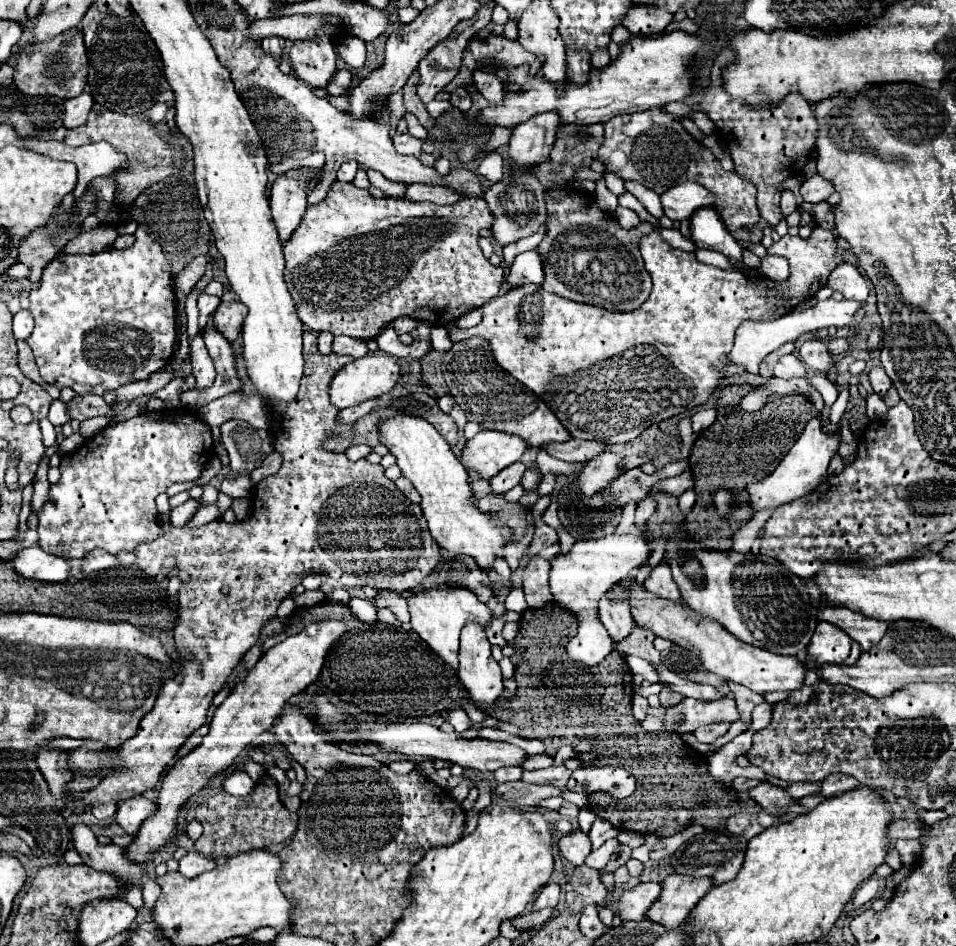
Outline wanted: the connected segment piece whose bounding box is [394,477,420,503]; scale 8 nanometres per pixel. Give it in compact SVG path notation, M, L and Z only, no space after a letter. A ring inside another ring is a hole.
M400 477L400 479L396 479L394 481L396 483L396 487L410 499L410 501L414 501L414 503L420 503L420 495L416 493L416 489L412 487L412 483L406 479L406 477Z

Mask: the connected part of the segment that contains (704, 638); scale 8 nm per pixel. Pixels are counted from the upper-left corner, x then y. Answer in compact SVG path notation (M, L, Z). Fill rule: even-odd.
M626 581L622 583L620 591L628 589L630 591L630 607L632 607L632 617L640 627L652 629L654 635L664 637L674 641L680 647L686 647L694 651L704 667L710 673L720 675L724 681L738 683L742 687L752 689L754 693L772 693L772 691L796 691L804 685L804 675L806 669L798 657L790 655L776 655L752 645L746 645L738 641L734 635L730 635L724 627L720 627L716 621L700 619L698 613L694 613L686 603L670 603L666 599L660 599L656 595L650 595L646 589L640 589L636 581Z

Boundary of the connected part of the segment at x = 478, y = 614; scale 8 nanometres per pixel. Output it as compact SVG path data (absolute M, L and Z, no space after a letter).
M432 589L432 591L424 591L424 593L416 593L408 599L408 607L410 607L410 623L412 629L420 635L420 639L424 643L428 643L428 647L438 653L438 657L444 663L450 663L450 667L458 669L458 637L460 637L460 629L466 623L478 623L482 627L486 627L494 613L492 609L482 603L476 601L476 595L470 593L468 589Z

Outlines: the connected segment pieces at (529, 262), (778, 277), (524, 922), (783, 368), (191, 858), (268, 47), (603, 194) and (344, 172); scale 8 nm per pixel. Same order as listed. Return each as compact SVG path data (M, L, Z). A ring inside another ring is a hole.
M530 249L514 257L510 273L506 277L508 287L518 287L524 283L542 283L544 281L544 267L538 249Z
M766 255L762 259L762 265L760 265L760 271L774 279L774 281L786 281L788 275L790 275L790 265L788 265L788 259L786 257L776 257L776 255Z
M546 907L546 909L540 909L540 911L530 911L530 913L518 915L518 917L514 919L514 925L520 927L520 929L542 927L548 919L554 917L554 911L556 911L556 907Z
M784 355L784 357L780 357L778 363L774 365L774 377L784 377L784 379L806 377L806 369L804 369L804 365L798 361L796 355Z
M186 853L182 859L180 859L180 867L178 871L188 877L188 879L194 879L206 871L212 871L216 867L216 861L210 859L210 857L204 857L200 853Z
M266 37L266 39L262 39L262 49L268 55L272 55L274 59L280 59L282 57L284 45L286 45L286 41L282 37Z
M602 183L602 185L598 185L598 189L596 189L596 203L598 203L598 207L600 207L602 211L614 213L616 207L618 207L618 197L608 191L606 183Z
M354 161L342 163L342 167L338 169L338 181L352 181L356 171L358 171L358 163L354 163Z

